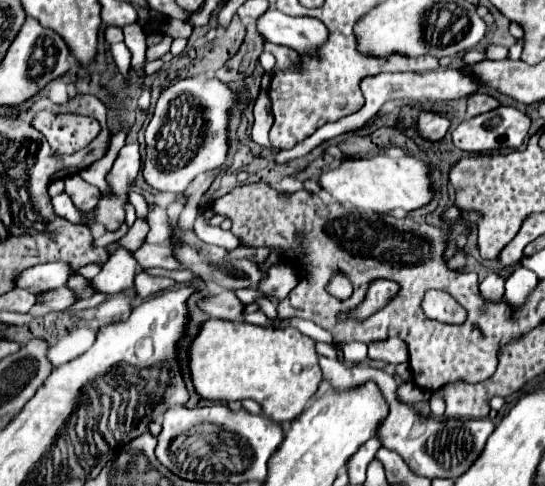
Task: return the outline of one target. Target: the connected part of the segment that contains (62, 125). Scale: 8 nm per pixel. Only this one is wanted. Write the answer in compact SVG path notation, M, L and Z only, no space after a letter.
M39 111L31 127L41 131L57 155L69 155L87 147L99 135L99 123L83 115L55 115Z

